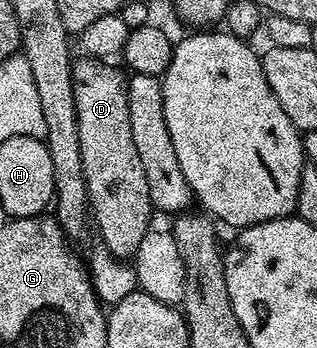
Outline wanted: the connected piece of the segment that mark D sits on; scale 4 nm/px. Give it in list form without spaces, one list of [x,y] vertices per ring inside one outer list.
[[[80,57],[71,63],[71,81],[72,89],[75,94],[76,103],[76,129],[77,137],[80,141],[80,157],[81,169],[83,170],[84,184],[87,186],[87,202],[89,204],[90,214],[95,214],[95,227],[99,230],[98,242],[106,247],[108,251],[116,256],[127,257],[134,256],[137,245],[141,245],[141,237],[145,237],[145,233],[152,226],[151,214],[153,208],[151,206],[151,198],[149,197],[149,187],[145,181],[145,169],[141,166],[141,157],[137,153],[137,145],[133,145],[133,125],[129,125],[129,101],[127,100],[127,79],[124,72],[118,71],[115,67],[110,67],[111,63],[104,61],[102,58]]]

